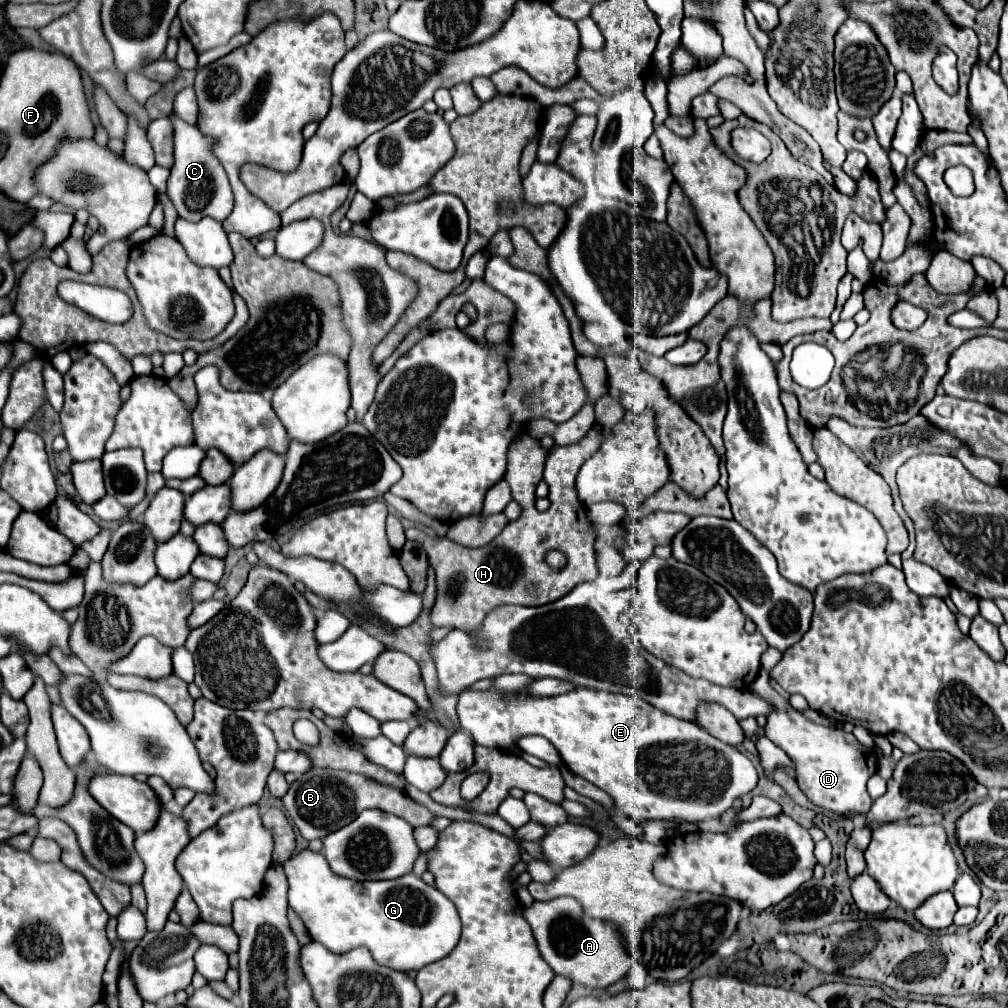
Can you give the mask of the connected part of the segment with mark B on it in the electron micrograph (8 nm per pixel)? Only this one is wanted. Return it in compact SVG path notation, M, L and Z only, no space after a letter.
M310 768L304 772L294 784L288 788L286 796L282 798L286 814L292 818L294 826L306 840L324 838L326 834L340 830L342 826L350 824L362 810L378 808L384 812L392 812L404 818L408 824L426 826L434 818L430 810L416 804L408 794L396 792L396 788L384 788L382 784L372 784L372 780L364 780L364 776L356 776L344 770L332 768Z

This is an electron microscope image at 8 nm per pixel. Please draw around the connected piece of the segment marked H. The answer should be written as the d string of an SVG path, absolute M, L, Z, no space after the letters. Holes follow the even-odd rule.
M594 426L592 432L588 432L588 438L584 438L580 444L574 444L570 448L558 448L554 446L550 452L550 458L546 460L544 468L544 448L538 438L530 436L528 432L522 432L516 436L516 440L508 448L508 470L506 470L506 482L510 484L516 502L522 508L522 514L516 522L510 522L500 534L498 540L494 538L492 544L482 546L482 548L466 548L456 542L450 542L448 538L428 538L422 536L420 544L424 546L430 566L436 572L436 602L430 610L430 622L434 628L448 626L464 632L480 632L480 624L484 622L484 616L494 610L496 606L502 604L520 604L520 606L544 606L550 602L556 602L558 598L566 596L576 584L594 580L598 576L598 570L594 566L594 530L592 524L588 522L586 508L584 504L578 502L576 496L576 472L580 470L582 462L596 452L596 446L600 446L600 426ZM546 478L546 484L550 486L550 508L546 512L538 512L534 506L534 488L536 484ZM548 550L560 550L566 554L568 564L562 570L552 570L546 562L544 556Z

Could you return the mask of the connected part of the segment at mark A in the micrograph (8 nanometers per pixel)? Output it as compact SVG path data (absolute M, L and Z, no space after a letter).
M554 898L550 902L534 902L530 908L522 910L522 916L532 926L540 954L550 964L554 974L564 976L572 980L574 984L582 984L588 988L608 988L610 984L622 980L632 966L632 958L628 956L628 952L624 952L624 942L620 940L620 936L616 936L616 928L608 928L608 924L600 920L588 920L580 904L576 904L576 900L572 898Z

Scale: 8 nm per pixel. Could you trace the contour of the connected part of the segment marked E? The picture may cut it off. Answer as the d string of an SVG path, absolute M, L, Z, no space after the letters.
M574 688L560 696L548 698L526 698L518 694L502 694L496 690L486 692L462 692L456 706L460 726L466 730L476 744L490 748L514 748L516 740L526 734L544 736L554 744L562 756L564 766L576 776L602 788L616 806L630 818L684 818L684 820L708 820L720 818L728 808L732 808L734 798L748 794L756 782L758 774L754 764L738 752L734 746L728 746L714 736L710 736L698 724L680 720L672 714L666 714L652 704L624 694L600 692Z

